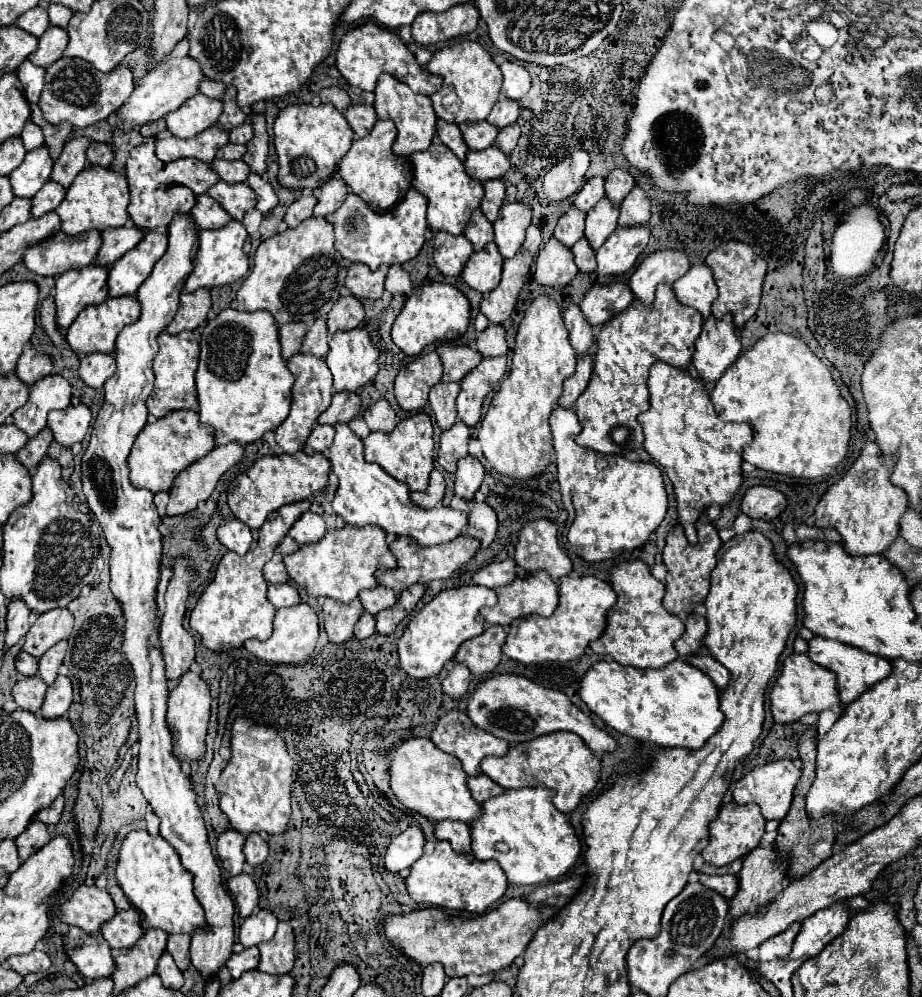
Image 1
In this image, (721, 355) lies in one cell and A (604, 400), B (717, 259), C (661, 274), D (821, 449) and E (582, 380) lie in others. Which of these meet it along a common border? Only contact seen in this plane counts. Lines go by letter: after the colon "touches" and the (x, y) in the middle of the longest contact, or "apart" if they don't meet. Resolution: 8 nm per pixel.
A: touches (694, 344)
B: touches (725, 316)
C: apart
D: touches (728, 368)
E: apart

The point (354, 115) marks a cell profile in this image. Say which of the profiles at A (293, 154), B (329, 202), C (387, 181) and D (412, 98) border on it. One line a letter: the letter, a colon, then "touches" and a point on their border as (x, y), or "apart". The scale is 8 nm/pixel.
A: touches (348, 124)
B: apart
C: touches (368, 133)
D: touches (375, 111)

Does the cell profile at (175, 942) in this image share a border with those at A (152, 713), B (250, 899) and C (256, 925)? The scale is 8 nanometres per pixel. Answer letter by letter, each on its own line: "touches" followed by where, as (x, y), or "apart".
A: touches (189, 951)
B: apart
C: apart

